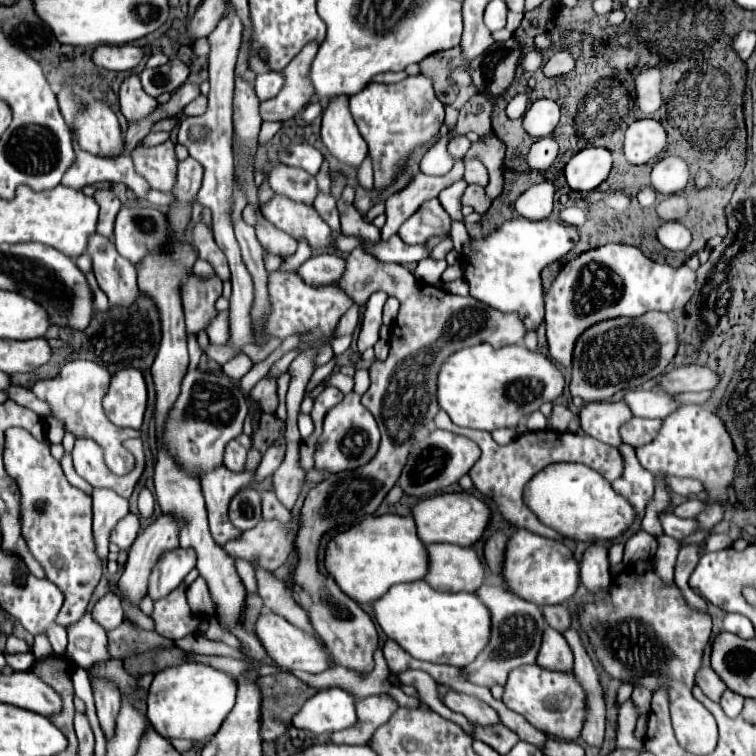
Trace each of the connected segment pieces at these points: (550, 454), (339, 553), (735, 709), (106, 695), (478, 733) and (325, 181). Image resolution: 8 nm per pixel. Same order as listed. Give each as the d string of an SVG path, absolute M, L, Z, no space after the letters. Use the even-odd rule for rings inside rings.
M439 416L437 418L437 428L445 428L457 434L463 434L467 438L471 438L479 448L481 448L481 458L473 464L473 468L469 470L469 476L473 480L473 486L487 498L491 498L501 516L505 520L509 520L511 524L531 530L535 534L541 534L545 538L553 538L553 540L563 540L555 530L547 528L545 524L541 524L537 520L537 516L533 516L533 512L523 504L523 488L525 484L545 466L555 464L555 462L579 462L585 464L593 470L597 470L599 474L603 474L607 480L617 480L623 474L623 456L619 454L617 448L613 446L605 446L603 442L595 440L595 438L583 438L577 434L567 434L567 432L555 432L555 430L541 430L541 432L531 432L525 436L515 438L511 444L507 446L499 446L489 432L483 430L471 430L471 428L459 428L455 426L447 416Z
M367 516L365 522L339 532L327 542L325 568L349 598L367 604L381 598L395 584L421 580L427 572L427 550L417 538L411 516Z
M725 690L725 692L721 694L719 704L721 704L721 708L725 710L727 716L735 718L735 716L741 712L741 708L743 708L743 700L745 700L745 698L739 696L739 694L735 694L733 690Z
M95 680L93 692L95 692L95 706L97 706L99 724L101 724L105 738L109 740L115 736L113 726L115 726L117 716L119 716L121 696L119 696L119 690L111 682L105 682L105 680Z
M503 724L487 726L487 728L475 726L475 738L483 740L491 748L495 748L499 754L507 754L519 742L519 736L513 730L509 730L507 726L503 726Z
M324 159L319 172L317 173L317 176L315 177L318 188L323 193L330 192L331 180L329 178L328 171L329 171L329 163L327 159Z

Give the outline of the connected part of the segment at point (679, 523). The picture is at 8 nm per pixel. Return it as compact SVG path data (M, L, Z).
M663 510L659 514L659 520L663 524L663 532L667 536L673 536L677 542L681 542L685 536L689 536L697 528L695 520L681 520L681 518L677 518L675 514L671 514L667 510Z

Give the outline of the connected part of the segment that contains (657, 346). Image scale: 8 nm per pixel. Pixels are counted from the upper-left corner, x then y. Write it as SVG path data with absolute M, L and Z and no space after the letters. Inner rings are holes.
M647 312L639 318L613 318L585 330L573 356L571 394L589 402L611 400L621 390L639 390L661 378L677 352L677 326L665 312Z

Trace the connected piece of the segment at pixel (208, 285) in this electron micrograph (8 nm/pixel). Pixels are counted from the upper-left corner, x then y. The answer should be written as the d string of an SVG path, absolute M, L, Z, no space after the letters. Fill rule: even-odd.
M191 276L183 286L183 308L187 320L187 332L197 334L201 328L209 326L209 322L217 316L215 302L222 295L223 282L215 278L201 280Z

